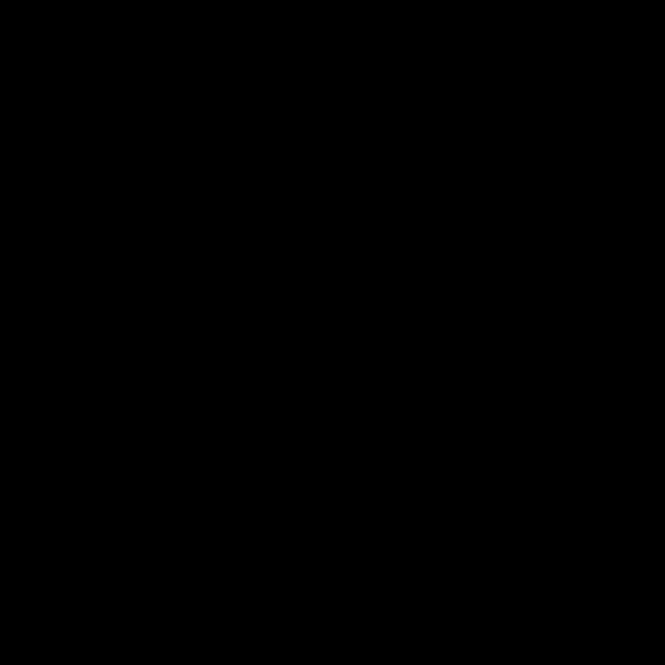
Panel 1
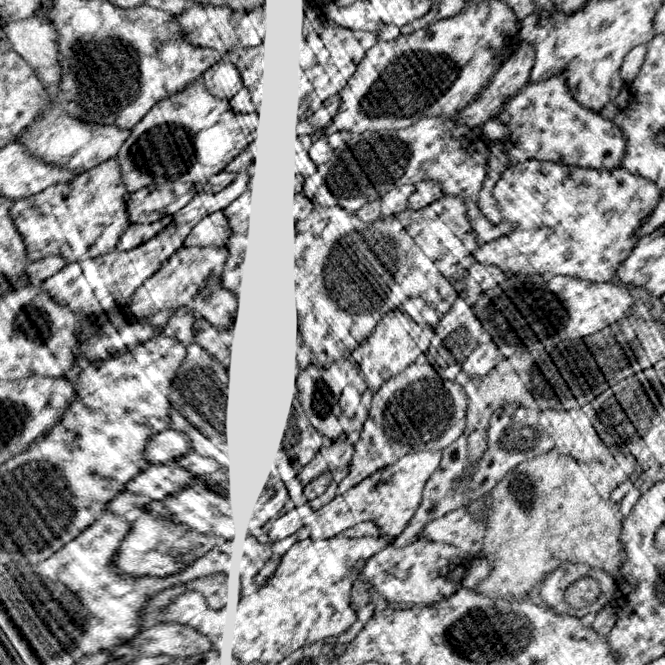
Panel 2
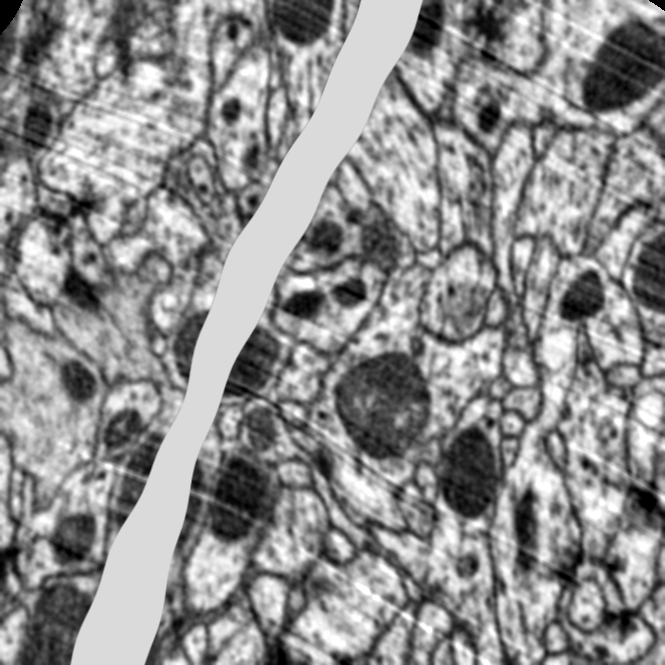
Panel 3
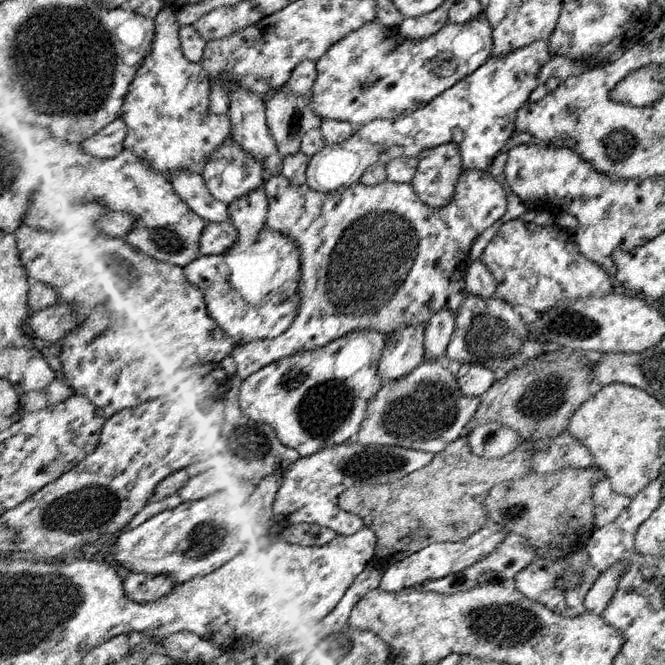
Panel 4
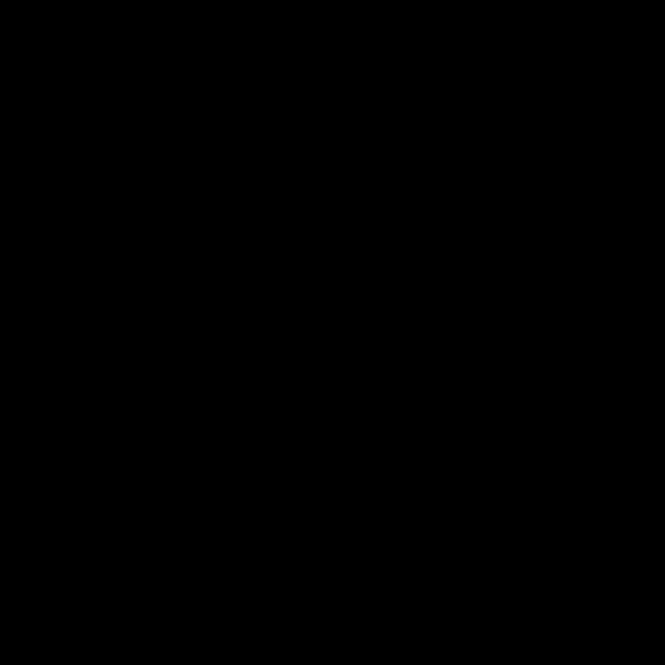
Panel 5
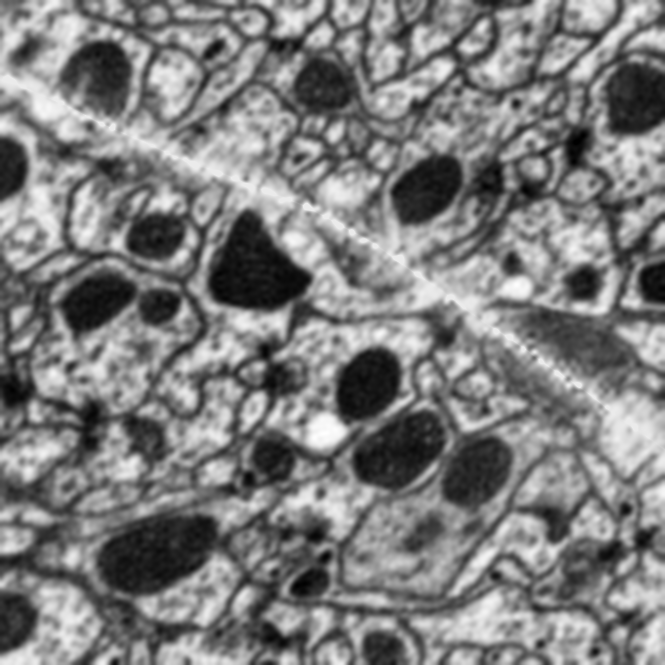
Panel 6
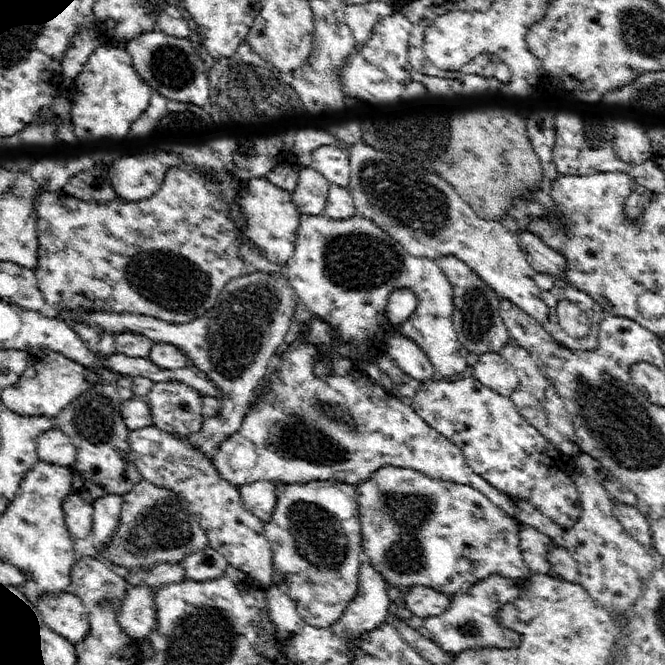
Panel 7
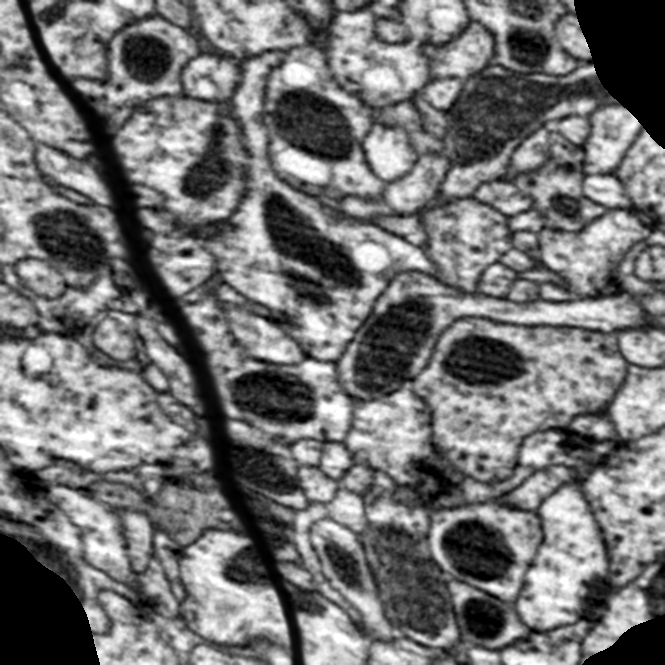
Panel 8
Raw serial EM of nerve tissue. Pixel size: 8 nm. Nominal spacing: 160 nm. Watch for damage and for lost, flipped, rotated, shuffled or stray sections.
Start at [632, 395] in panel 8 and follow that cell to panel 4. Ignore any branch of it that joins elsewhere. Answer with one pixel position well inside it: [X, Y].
[518, 18]

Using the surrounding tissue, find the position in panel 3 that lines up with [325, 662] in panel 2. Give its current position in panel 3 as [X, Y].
[30, 140]

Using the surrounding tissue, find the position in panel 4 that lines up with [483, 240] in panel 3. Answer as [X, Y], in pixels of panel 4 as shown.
[185, 303]

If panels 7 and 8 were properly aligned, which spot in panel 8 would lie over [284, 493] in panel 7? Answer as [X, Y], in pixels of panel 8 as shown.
[355, 166]

